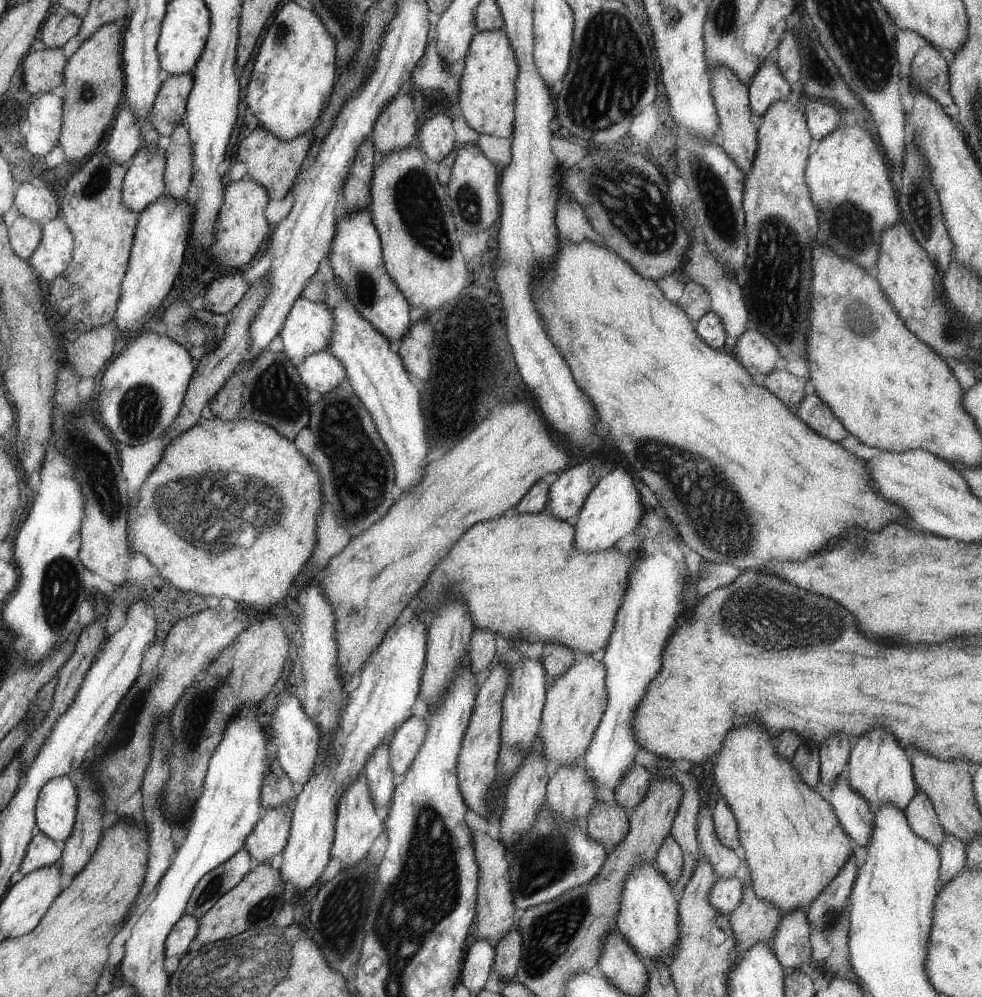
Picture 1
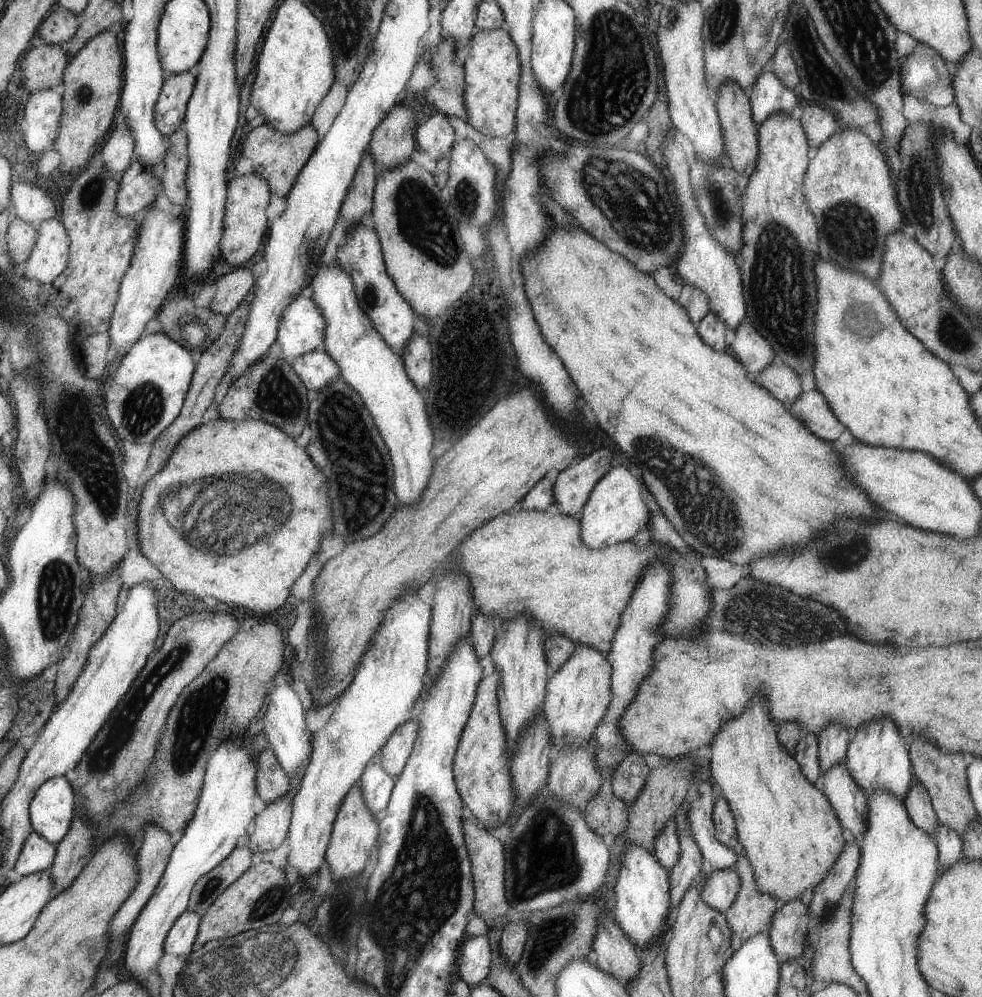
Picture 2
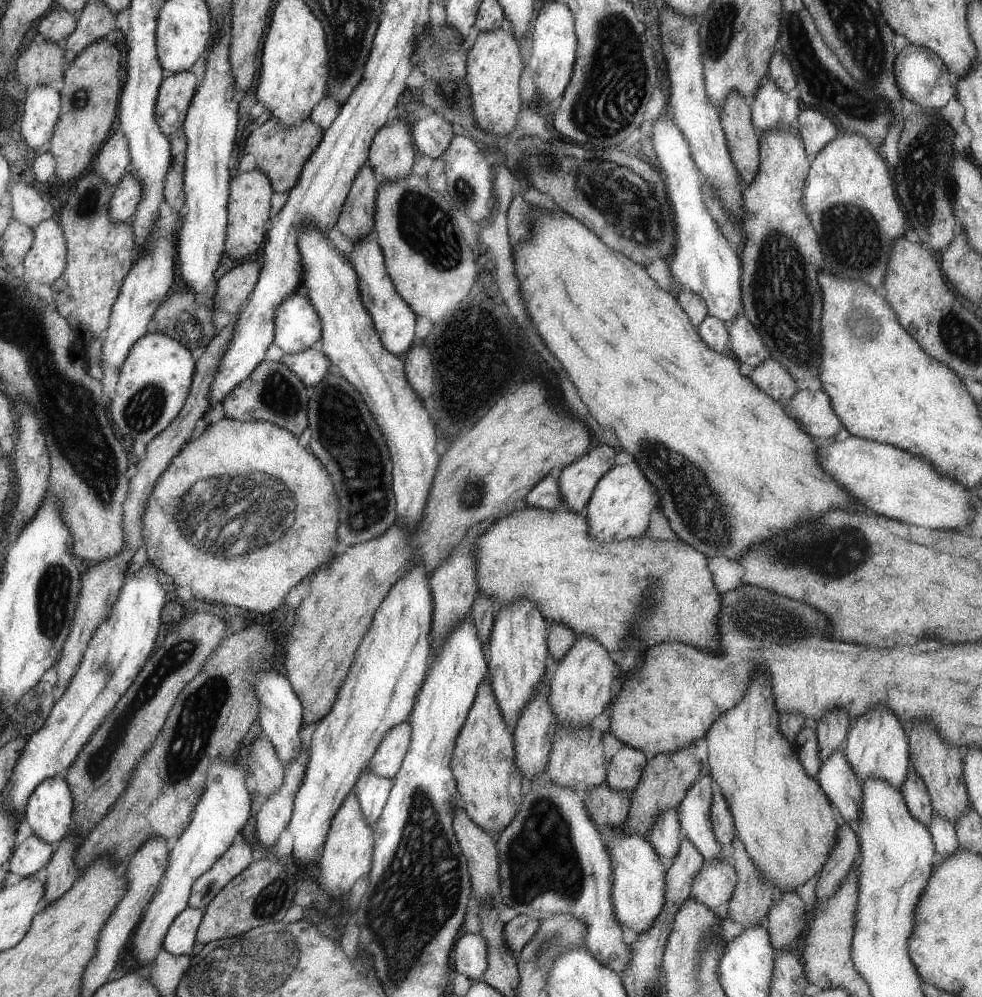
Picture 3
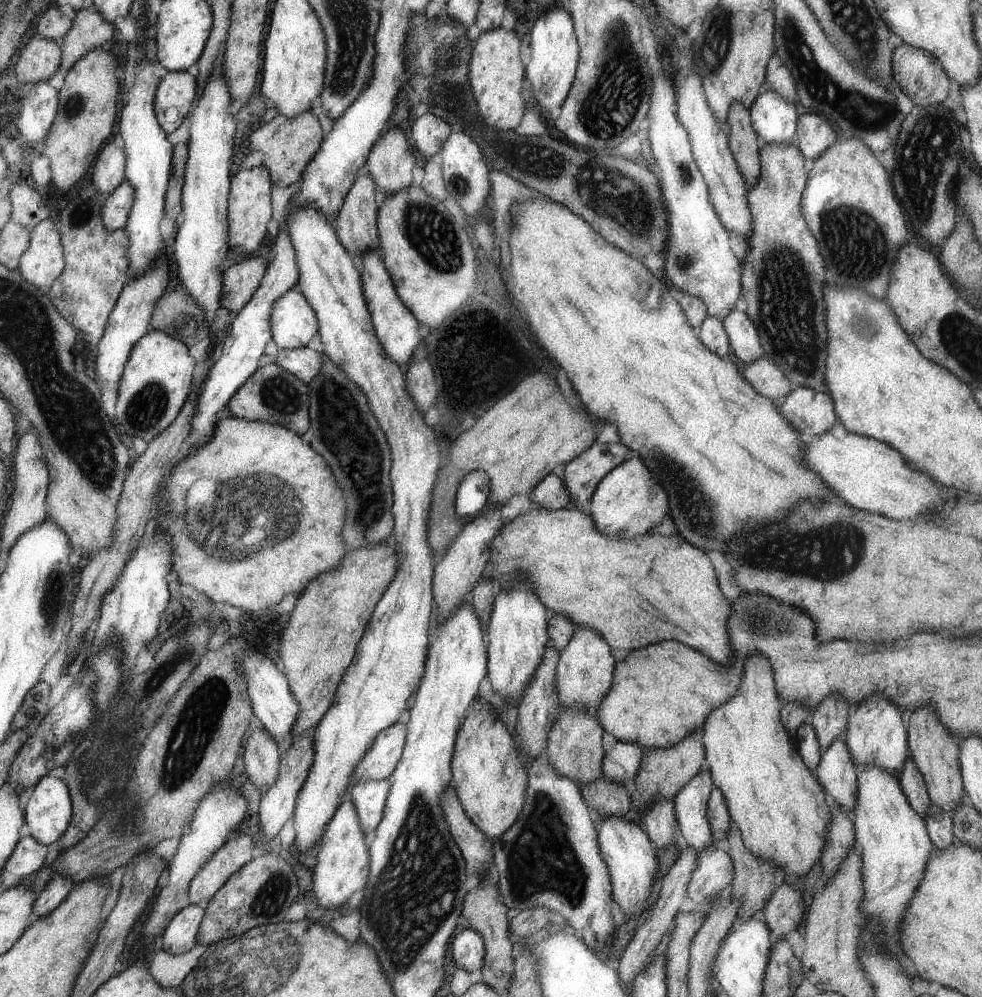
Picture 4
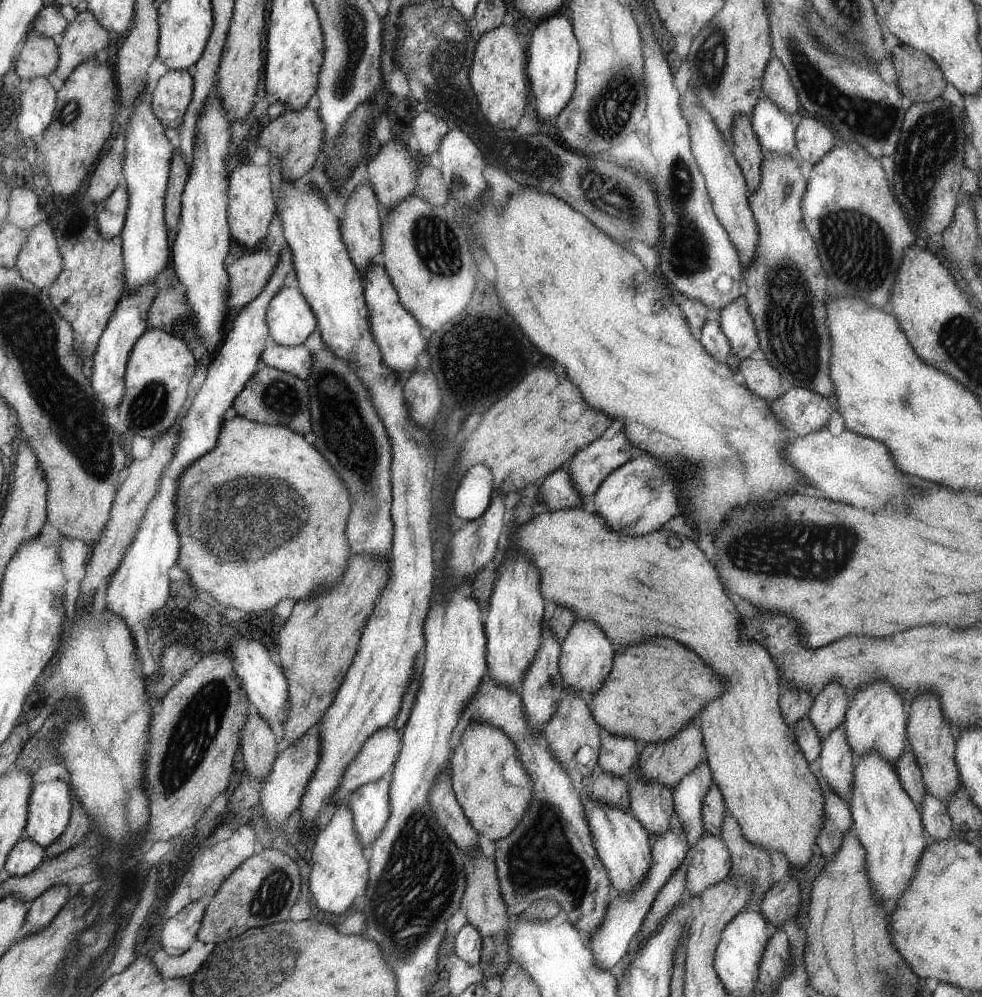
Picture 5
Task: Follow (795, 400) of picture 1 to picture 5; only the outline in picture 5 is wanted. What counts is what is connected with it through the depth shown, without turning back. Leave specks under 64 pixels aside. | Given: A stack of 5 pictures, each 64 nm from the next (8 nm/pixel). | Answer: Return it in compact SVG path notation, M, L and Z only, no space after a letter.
M742 359L738 366L738 374L742 376L743 386L768 405L786 392L782 387L780 374L767 360Z

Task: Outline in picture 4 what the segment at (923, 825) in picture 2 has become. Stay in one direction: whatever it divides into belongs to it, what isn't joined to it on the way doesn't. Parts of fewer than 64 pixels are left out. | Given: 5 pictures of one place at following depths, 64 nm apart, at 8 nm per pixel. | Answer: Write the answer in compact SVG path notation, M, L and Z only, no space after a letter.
M912 758L906 760L906 764L902 766L902 772L898 776L901 783L901 789L904 791L906 798L909 799L910 806L913 806L915 811L918 811L919 815L922 815L924 819L928 814L928 808L930 808L930 797L927 793L927 786L922 774Z

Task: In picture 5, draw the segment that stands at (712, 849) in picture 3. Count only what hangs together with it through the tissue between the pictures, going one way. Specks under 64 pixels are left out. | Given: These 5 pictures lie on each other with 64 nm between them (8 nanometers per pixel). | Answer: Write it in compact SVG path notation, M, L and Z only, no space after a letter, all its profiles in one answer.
M704 760L672 789L675 820L678 820L680 826L687 832L690 847L706 831L701 809L713 784L712 770Z

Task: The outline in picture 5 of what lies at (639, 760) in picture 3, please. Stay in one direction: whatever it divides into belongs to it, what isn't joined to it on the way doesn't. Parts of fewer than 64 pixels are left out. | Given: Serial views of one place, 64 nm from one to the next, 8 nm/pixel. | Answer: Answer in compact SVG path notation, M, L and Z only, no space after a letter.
M617 735L608 736L601 741L597 766L602 771L628 779L632 770L637 767L638 750L636 740Z

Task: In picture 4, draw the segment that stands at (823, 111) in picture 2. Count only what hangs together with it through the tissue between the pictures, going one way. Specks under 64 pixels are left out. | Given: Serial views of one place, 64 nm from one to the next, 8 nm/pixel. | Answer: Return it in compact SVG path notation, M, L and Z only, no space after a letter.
M812 112L798 117L797 139L794 143L811 162L814 162L826 148L830 148L839 137L836 128L822 114Z

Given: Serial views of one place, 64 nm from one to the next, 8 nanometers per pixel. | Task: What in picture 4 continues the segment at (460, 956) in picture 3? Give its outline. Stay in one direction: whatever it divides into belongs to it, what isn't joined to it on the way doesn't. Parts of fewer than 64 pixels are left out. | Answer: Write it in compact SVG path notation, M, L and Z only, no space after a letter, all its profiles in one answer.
M471 927L459 930L449 950L458 967L481 971L485 962L485 944L482 936Z

